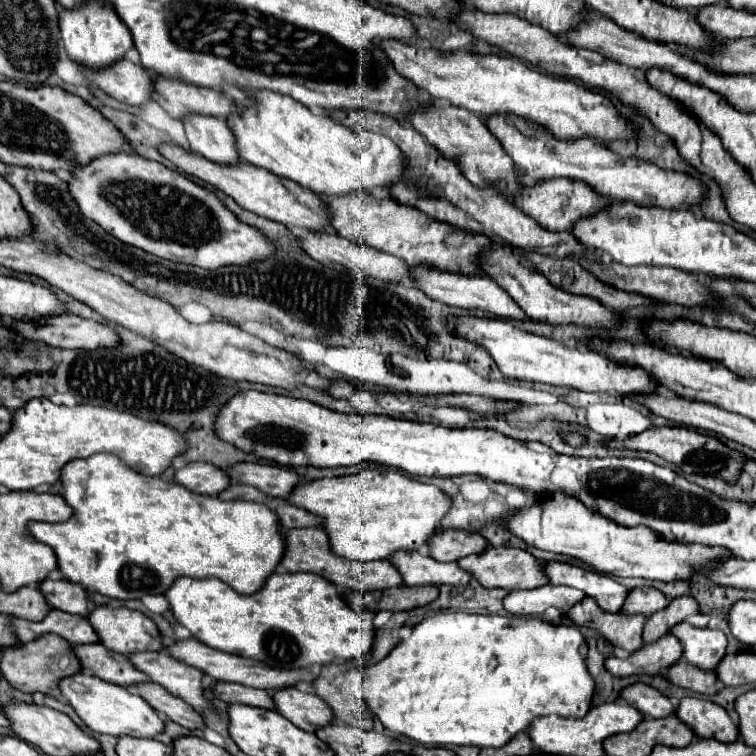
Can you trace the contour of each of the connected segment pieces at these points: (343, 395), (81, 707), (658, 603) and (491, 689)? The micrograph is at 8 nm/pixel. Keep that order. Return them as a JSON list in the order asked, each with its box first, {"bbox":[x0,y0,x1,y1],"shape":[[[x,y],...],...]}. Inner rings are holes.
[{"bbox":[327,381,355,399],"shape":[[[333,381],[333,385],[327,391],[337,399],[347,399],[355,391],[355,385],[347,383],[347,381]]]},{"bbox":[59,673,165,739],"shape":[[[77,673],[73,677],[61,679],[59,693],[65,695],[71,703],[71,707],[77,711],[77,715],[87,723],[97,733],[107,733],[115,737],[143,737],[143,739],[155,739],[155,735],[165,731],[165,721],[163,717],[137,693],[117,687],[113,683],[105,683],[103,679],[89,677],[85,673]]]},{"bbox":[623,587,669,617],"shape":[[[643,587],[643,589],[633,589],[629,593],[629,597],[623,605],[623,613],[629,613],[629,615],[641,613],[641,615],[649,617],[667,605],[669,605],[669,599],[661,591],[651,589],[651,587]]]},{"bbox":[341,611,593,749],"shape":[[[439,611],[437,615],[427,617],[423,623],[415,625],[411,637],[403,639],[383,661],[367,667],[363,671],[351,669],[345,675],[341,691],[345,695],[363,699],[367,703],[367,707],[381,719],[381,723],[389,731],[407,735],[409,739],[413,739],[417,743],[423,743],[423,745],[473,745],[479,749],[485,749],[485,747],[497,749],[497,747],[503,747],[505,743],[509,743],[509,739],[513,735],[517,735],[519,731],[527,731],[529,725],[533,723],[533,719],[537,719],[537,717],[559,715],[559,717],[581,719],[587,715],[591,701],[593,701],[593,677],[589,675],[589,669],[585,667],[585,657],[579,651],[579,647],[583,643],[585,643],[585,637],[579,633],[579,629],[575,625],[553,625],[553,623],[547,623],[537,617],[515,617],[515,615],[497,617],[497,615],[471,615],[471,613],[463,613],[463,611]]]}]

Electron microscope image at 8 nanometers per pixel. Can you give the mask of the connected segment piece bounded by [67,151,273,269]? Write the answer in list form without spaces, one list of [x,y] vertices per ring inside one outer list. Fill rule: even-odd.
[[[121,151],[101,155],[87,165],[75,167],[67,183],[73,201],[87,219],[93,219],[121,243],[161,259],[219,269],[225,265],[263,261],[273,253],[265,235],[241,223],[213,191],[137,153],[127,155]]]

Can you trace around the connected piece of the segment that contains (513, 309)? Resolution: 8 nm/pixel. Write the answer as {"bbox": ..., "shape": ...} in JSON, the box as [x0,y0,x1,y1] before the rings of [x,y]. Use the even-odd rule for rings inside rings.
{"bbox":[413,267,529,321],"shape":[[[413,267],[413,287],[445,305],[461,309],[481,309],[495,317],[513,317],[523,321],[529,319],[501,287],[497,287],[497,283],[485,275],[445,275],[445,271],[425,271],[425,267]]]}

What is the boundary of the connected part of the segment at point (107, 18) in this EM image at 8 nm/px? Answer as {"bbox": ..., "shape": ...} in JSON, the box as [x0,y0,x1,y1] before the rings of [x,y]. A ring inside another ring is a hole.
{"bbox":[59,3,133,69],"shape":[[[85,3],[85,7],[61,9],[59,31],[69,59],[89,69],[107,67],[125,57],[125,53],[133,47],[131,31],[125,27],[125,23],[121,23],[119,15],[113,15],[113,7],[109,7],[109,3]]]}

